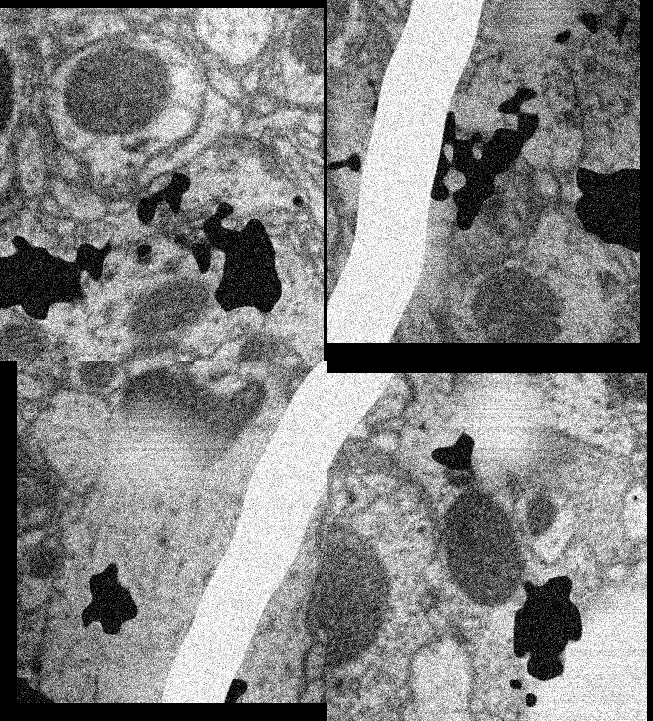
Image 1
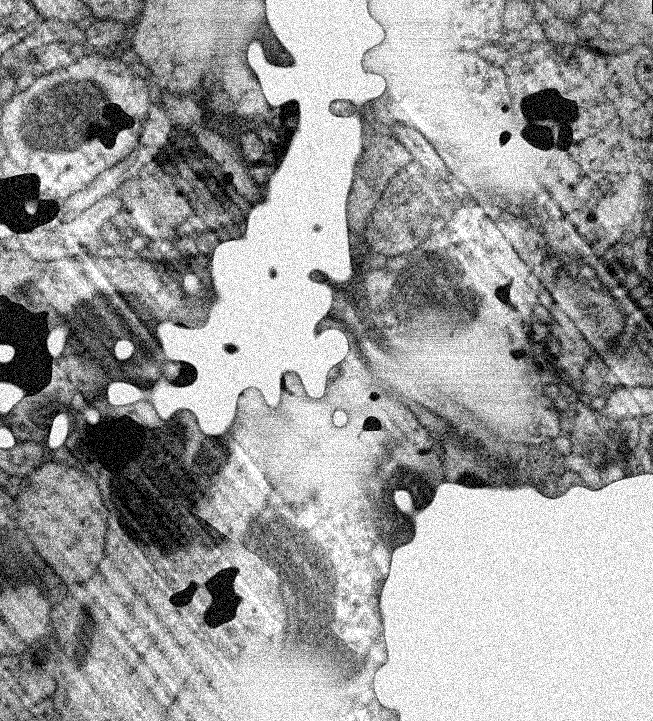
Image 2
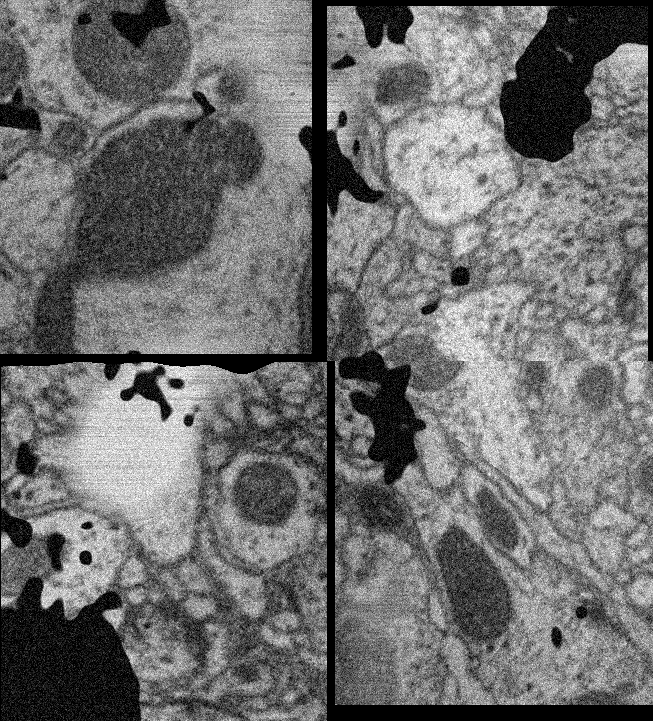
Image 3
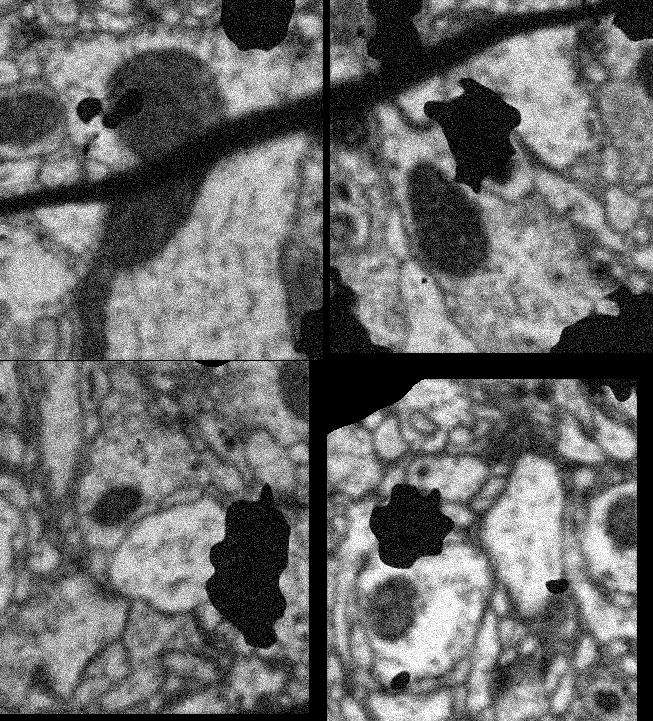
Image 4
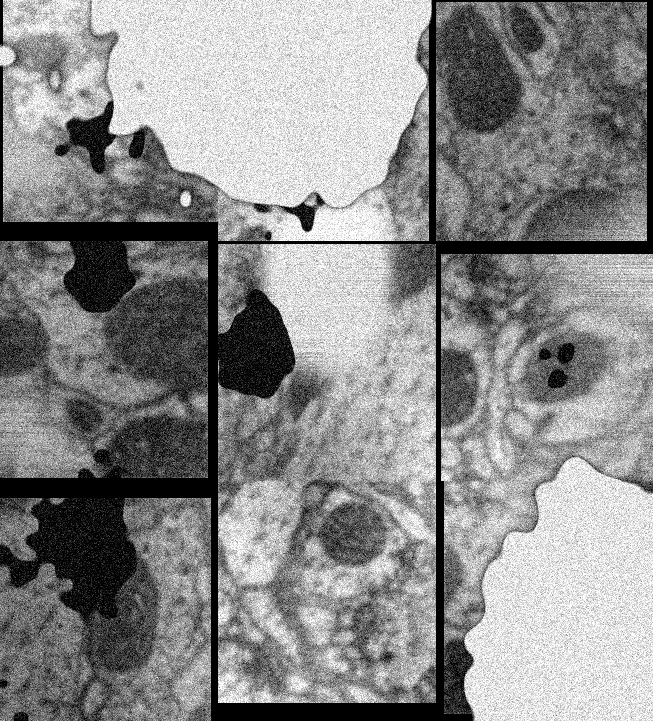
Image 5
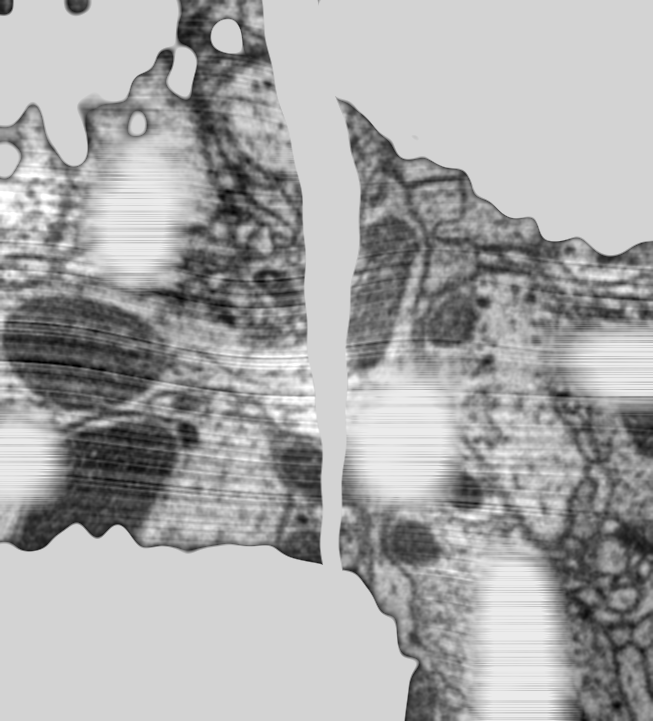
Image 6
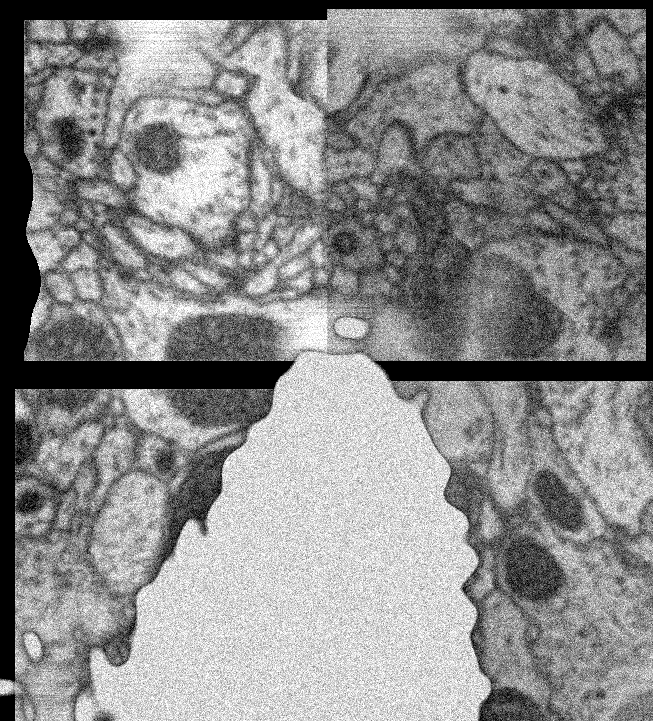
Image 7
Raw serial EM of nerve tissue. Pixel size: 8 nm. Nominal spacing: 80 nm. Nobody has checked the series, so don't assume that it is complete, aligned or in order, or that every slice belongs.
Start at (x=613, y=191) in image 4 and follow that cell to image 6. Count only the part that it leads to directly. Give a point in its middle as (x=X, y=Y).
(x=611, y=554)

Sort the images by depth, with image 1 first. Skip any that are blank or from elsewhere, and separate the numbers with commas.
1, 2, 5, 3, 4, 7, 6

